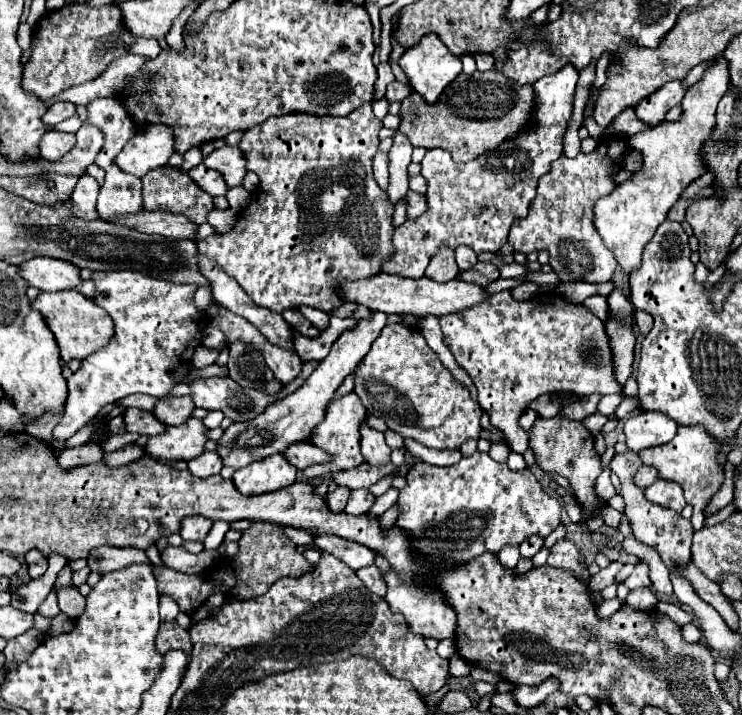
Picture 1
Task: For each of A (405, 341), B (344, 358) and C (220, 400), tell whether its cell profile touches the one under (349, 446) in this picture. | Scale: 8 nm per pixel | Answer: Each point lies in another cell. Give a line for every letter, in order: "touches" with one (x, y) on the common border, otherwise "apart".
A: touches (361, 402)
B: touches (320, 422)
C: apart

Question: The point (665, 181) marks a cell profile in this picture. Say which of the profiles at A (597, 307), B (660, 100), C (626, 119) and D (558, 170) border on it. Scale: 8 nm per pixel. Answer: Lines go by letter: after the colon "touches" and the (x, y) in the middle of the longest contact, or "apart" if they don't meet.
A: apart
B: touches (683, 97)
C: touches (639, 131)
D: touches (598, 232)

